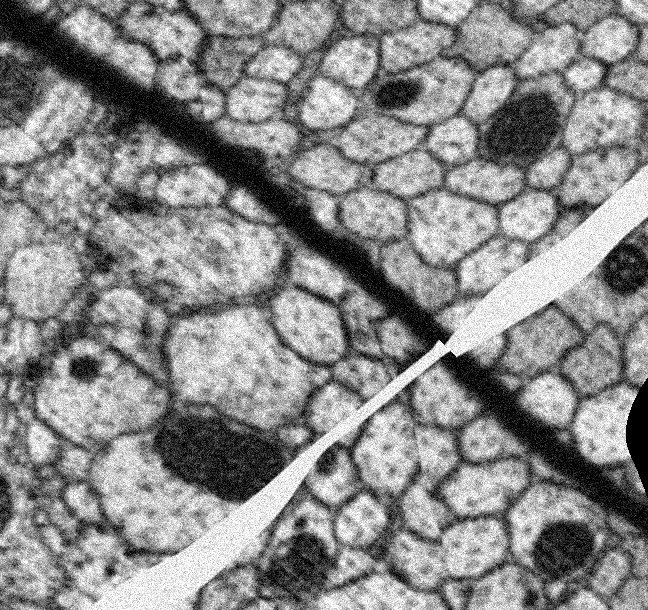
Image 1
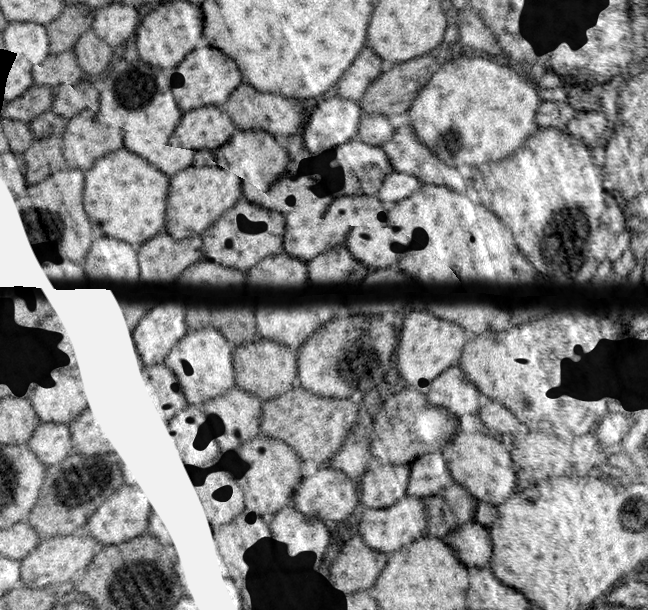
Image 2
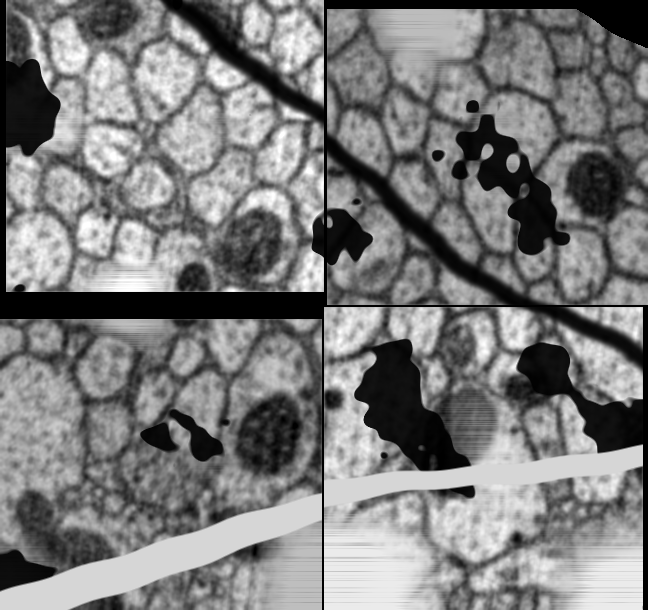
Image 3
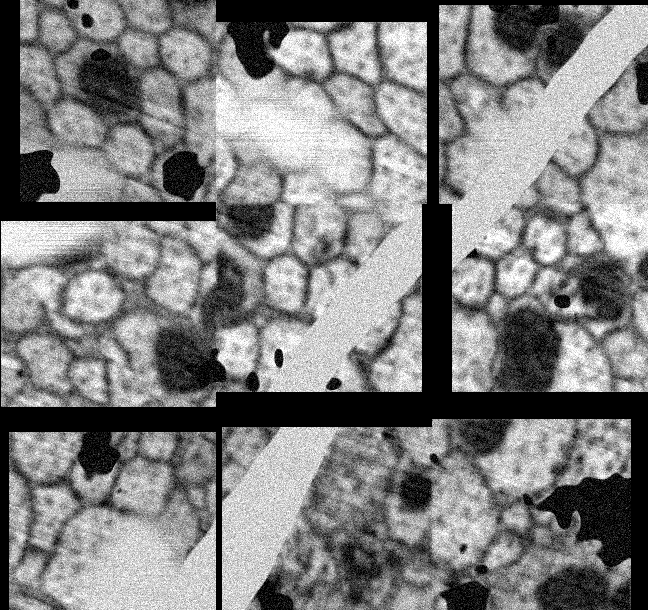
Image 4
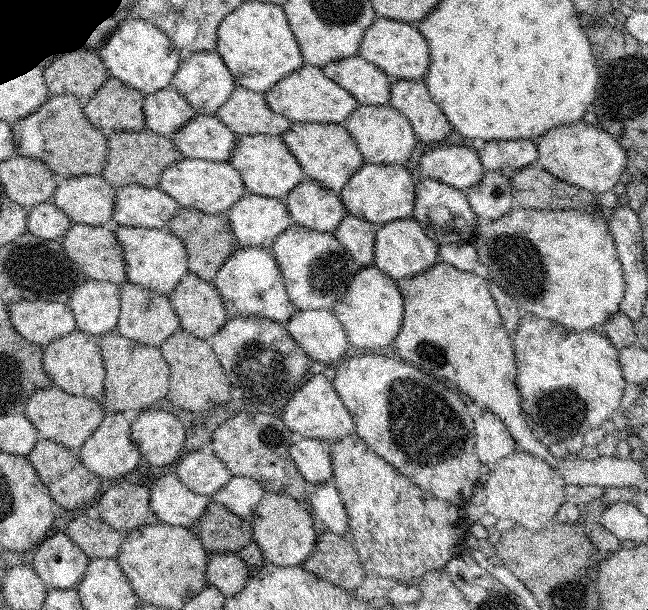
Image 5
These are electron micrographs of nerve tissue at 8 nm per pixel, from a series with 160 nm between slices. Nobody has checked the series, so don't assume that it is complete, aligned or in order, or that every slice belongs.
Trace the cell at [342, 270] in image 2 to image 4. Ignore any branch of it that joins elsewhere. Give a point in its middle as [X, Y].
[367, 233]

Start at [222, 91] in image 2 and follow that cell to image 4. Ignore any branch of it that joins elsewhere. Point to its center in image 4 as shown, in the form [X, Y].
[573, 142]

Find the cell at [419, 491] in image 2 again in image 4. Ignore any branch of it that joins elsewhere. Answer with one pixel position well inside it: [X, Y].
[160, 442]

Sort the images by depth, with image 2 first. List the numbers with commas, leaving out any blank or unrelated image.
2, 5, 3, 1, 4

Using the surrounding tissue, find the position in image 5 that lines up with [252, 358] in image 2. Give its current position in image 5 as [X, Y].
[191, 295]

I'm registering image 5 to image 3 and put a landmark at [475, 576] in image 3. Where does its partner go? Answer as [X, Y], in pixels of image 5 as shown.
[634, 312]

